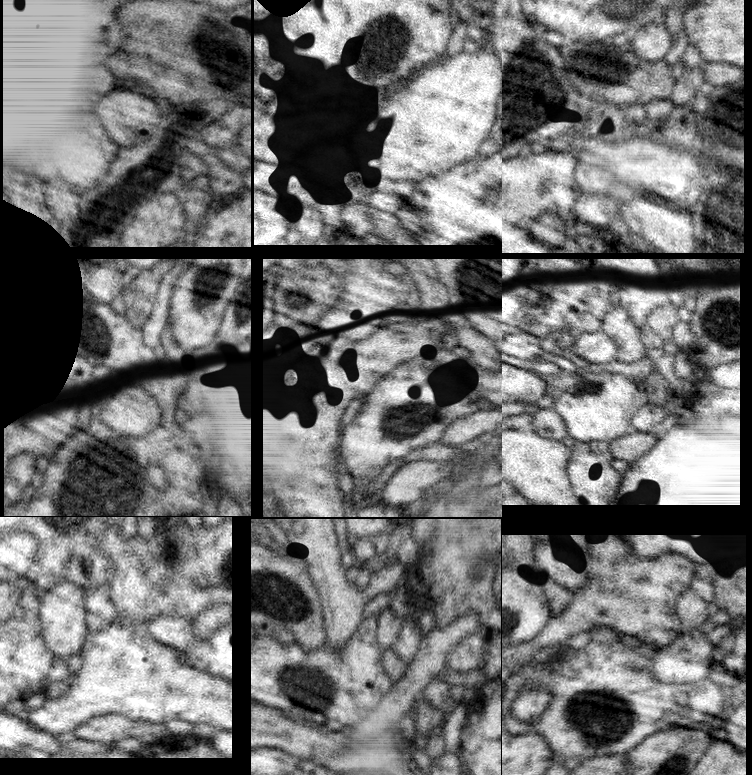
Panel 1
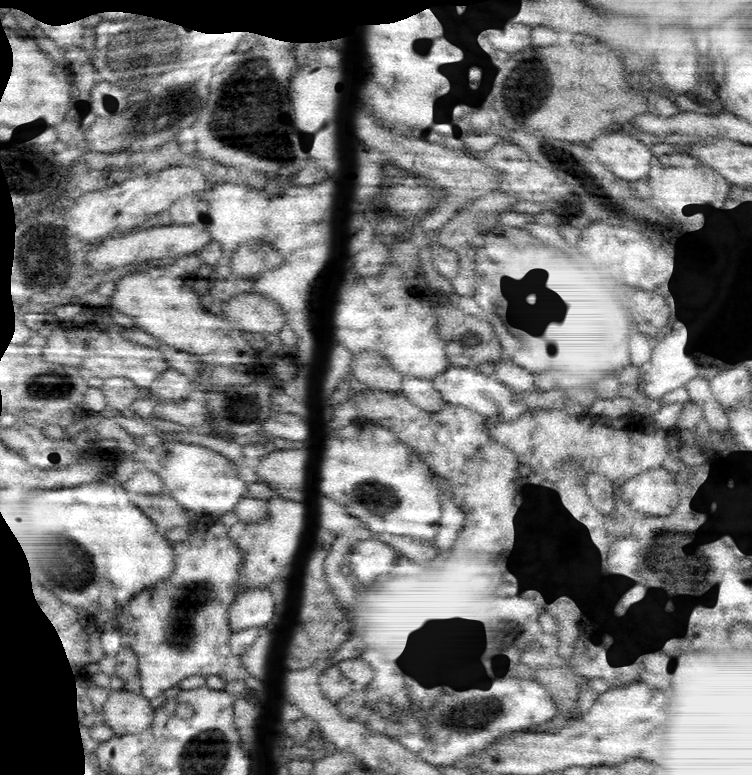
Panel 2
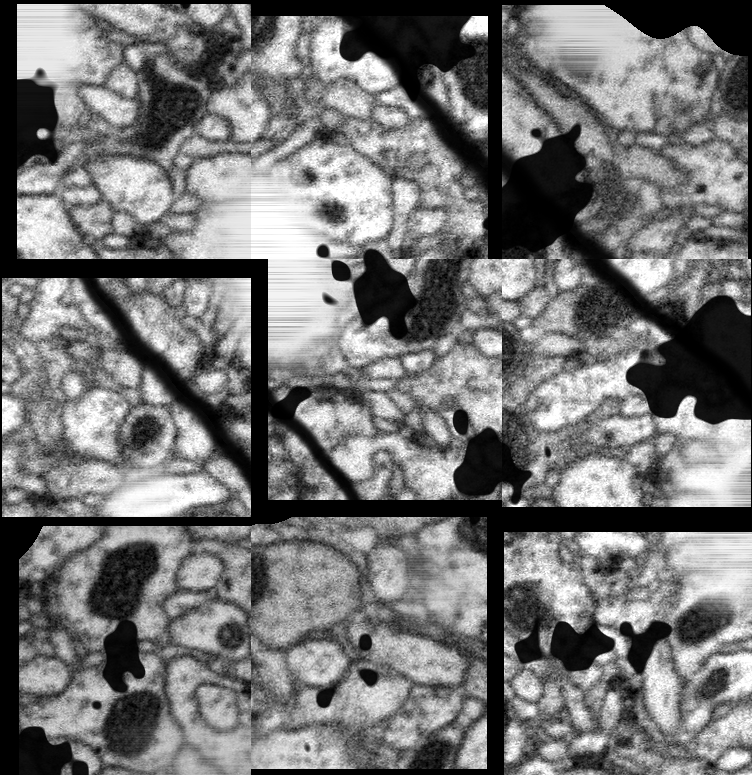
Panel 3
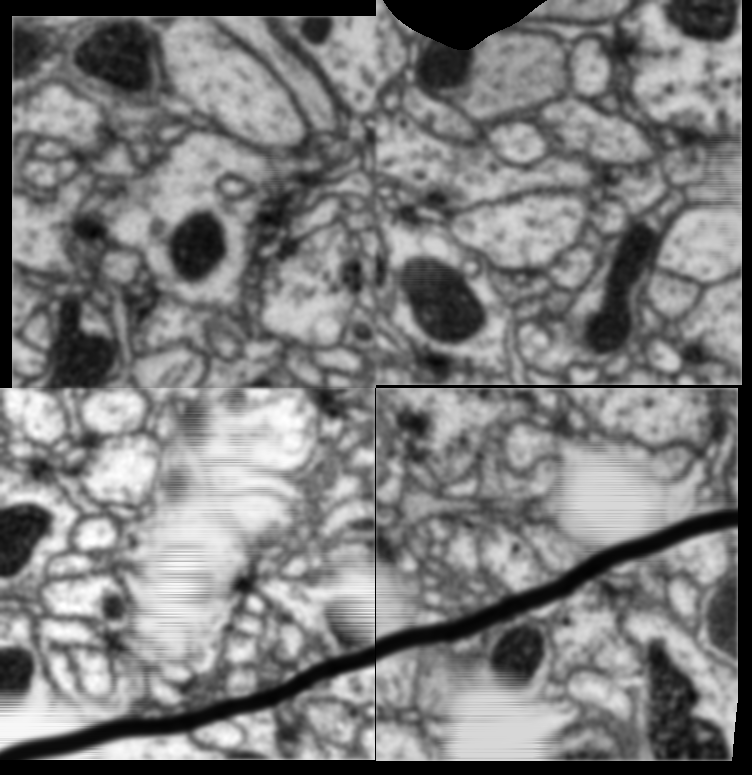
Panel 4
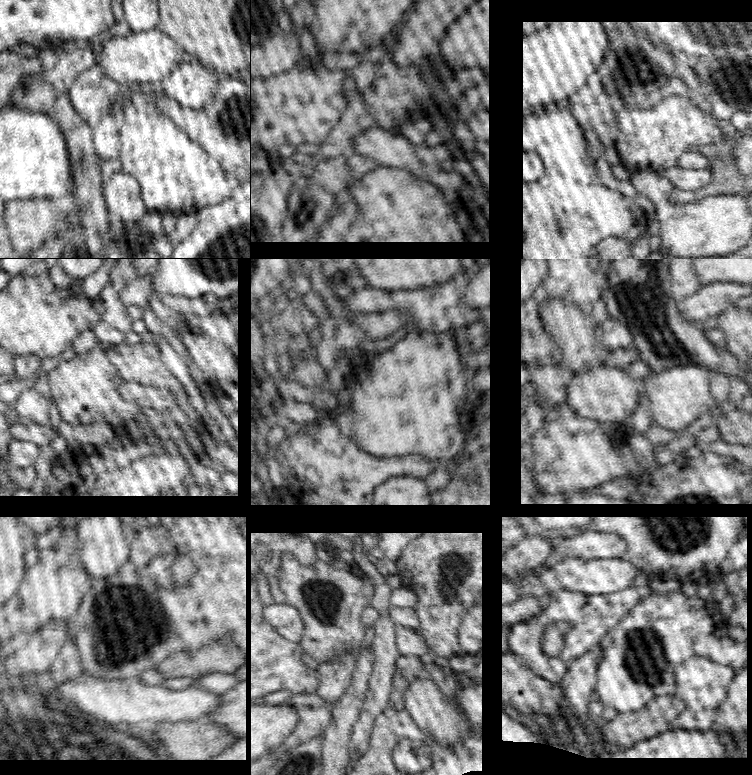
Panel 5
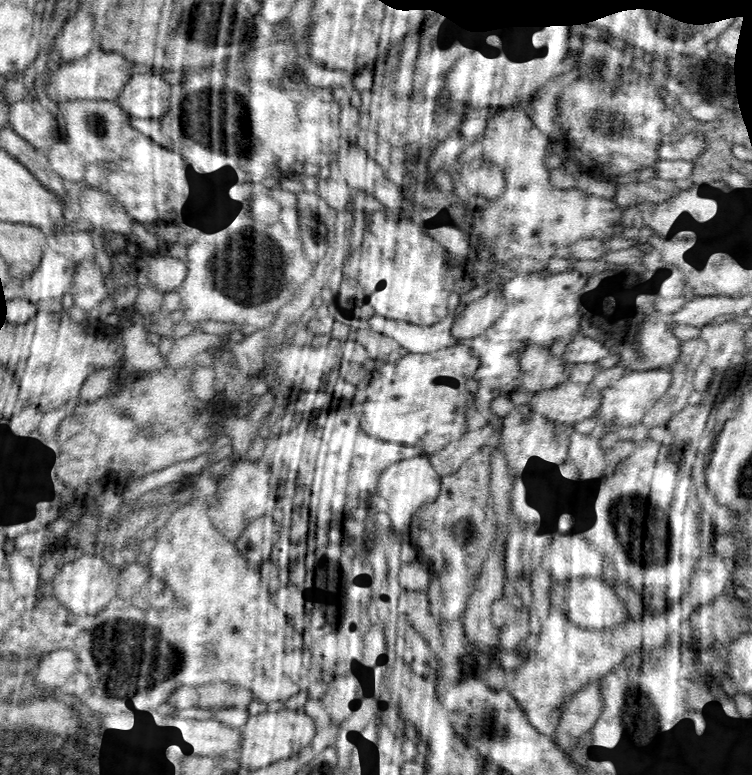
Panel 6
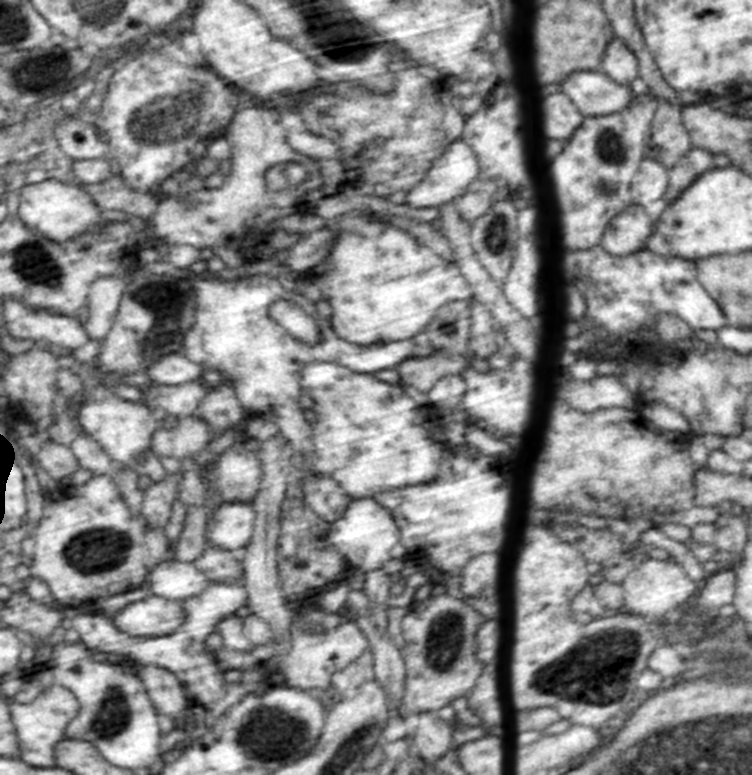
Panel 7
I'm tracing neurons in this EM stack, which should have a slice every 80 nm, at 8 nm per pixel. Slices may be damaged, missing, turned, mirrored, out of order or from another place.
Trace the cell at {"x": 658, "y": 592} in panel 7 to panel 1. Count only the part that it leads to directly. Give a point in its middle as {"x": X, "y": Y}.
{"x": 62, "y": 616}

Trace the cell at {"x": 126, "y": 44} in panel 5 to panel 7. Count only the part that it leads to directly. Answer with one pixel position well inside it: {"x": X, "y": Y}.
{"x": 592, "y": 93}

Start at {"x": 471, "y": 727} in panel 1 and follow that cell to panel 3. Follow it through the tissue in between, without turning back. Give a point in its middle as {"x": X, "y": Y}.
{"x": 241, "y": 753}

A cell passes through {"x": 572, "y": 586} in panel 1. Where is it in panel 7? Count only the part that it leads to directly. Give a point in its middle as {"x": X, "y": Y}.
{"x": 230, "y": 528}

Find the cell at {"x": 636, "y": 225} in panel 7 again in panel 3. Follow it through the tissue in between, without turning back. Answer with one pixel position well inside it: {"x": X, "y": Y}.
{"x": 396, "y": 263}

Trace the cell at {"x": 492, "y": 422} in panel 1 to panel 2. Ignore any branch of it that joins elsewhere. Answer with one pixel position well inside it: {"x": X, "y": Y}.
{"x": 332, "y": 518}

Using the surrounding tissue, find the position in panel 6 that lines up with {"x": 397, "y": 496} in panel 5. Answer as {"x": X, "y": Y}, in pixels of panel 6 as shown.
{"x": 400, "y": 478}

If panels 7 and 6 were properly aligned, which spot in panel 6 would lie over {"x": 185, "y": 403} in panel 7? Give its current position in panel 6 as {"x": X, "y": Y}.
{"x": 579, "y": 377}

